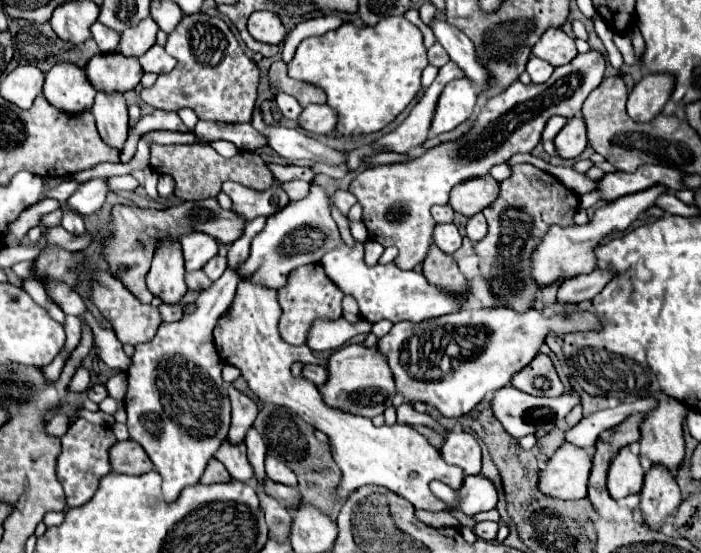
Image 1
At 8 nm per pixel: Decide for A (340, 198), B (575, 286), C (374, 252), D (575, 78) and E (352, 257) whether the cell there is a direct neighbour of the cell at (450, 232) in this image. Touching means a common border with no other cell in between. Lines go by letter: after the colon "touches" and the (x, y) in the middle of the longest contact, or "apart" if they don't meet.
A: apart
B: apart
C: apart
D: touches (432, 233)
E: apart

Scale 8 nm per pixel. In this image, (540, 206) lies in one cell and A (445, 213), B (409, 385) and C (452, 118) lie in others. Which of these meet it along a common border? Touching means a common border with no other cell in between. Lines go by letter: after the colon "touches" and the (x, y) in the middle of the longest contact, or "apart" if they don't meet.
A: apart
B: touches (513, 309)
C: apart

